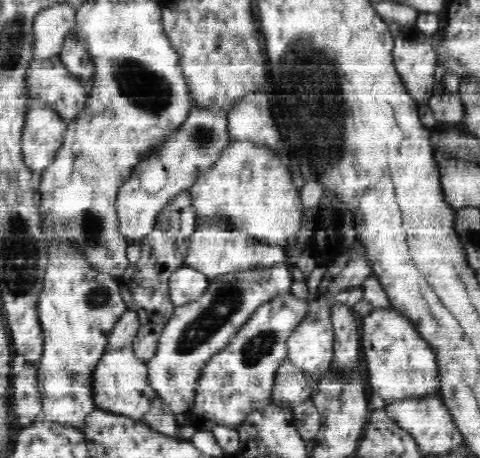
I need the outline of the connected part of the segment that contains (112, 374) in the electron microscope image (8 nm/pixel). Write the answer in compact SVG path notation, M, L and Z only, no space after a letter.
M128 308L109 332L103 354L97 360L92 374L93 404L103 410L144 418L155 430L176 436L179 425L175 417L163 409L161 399L150 388L146 361L136 357L133 341L138 335L139 327L139 313Z

